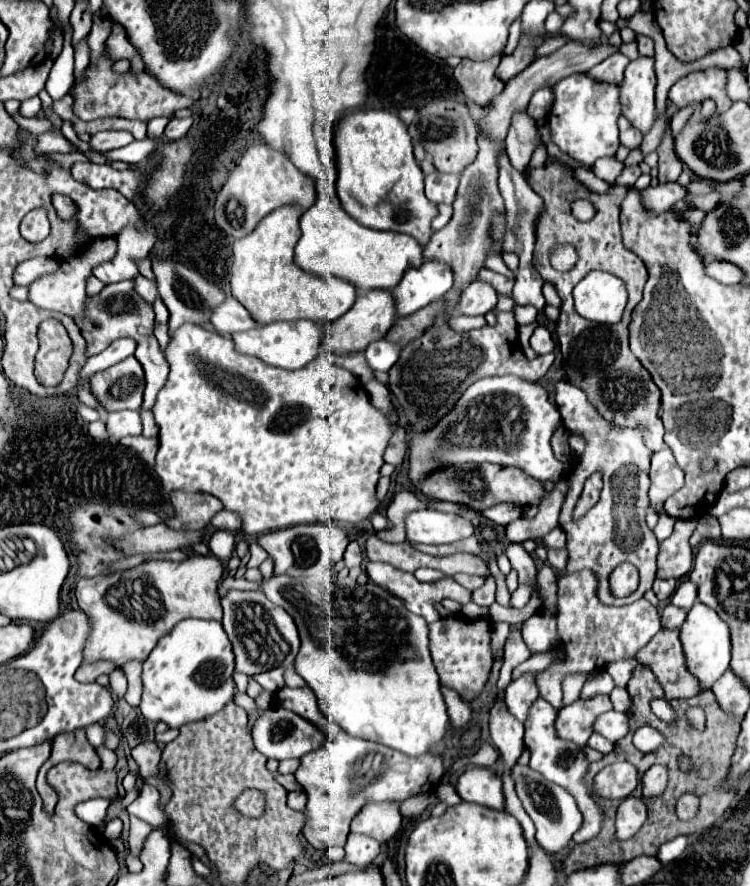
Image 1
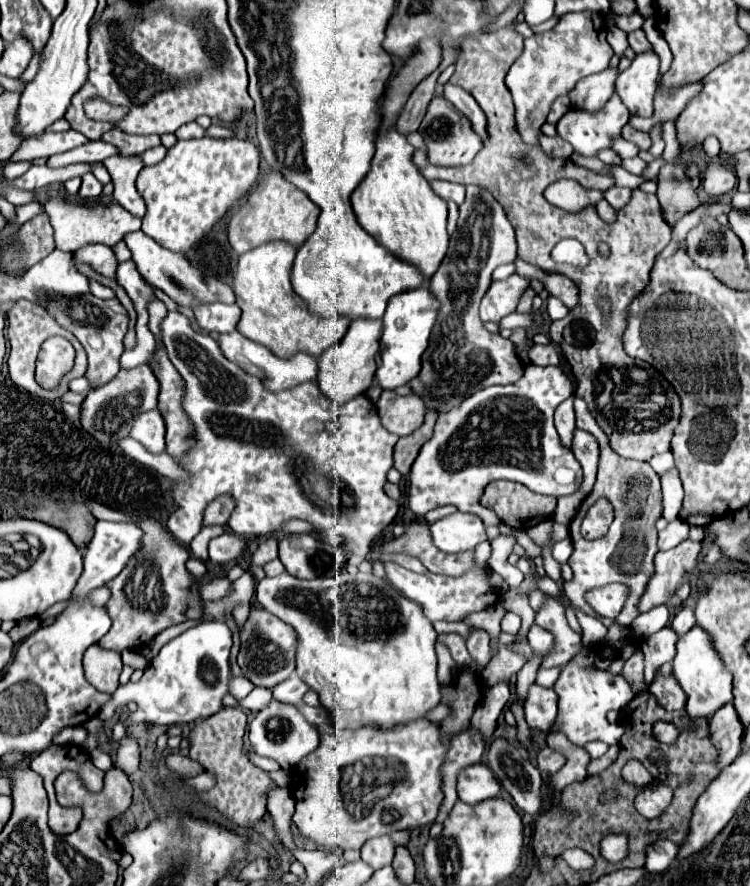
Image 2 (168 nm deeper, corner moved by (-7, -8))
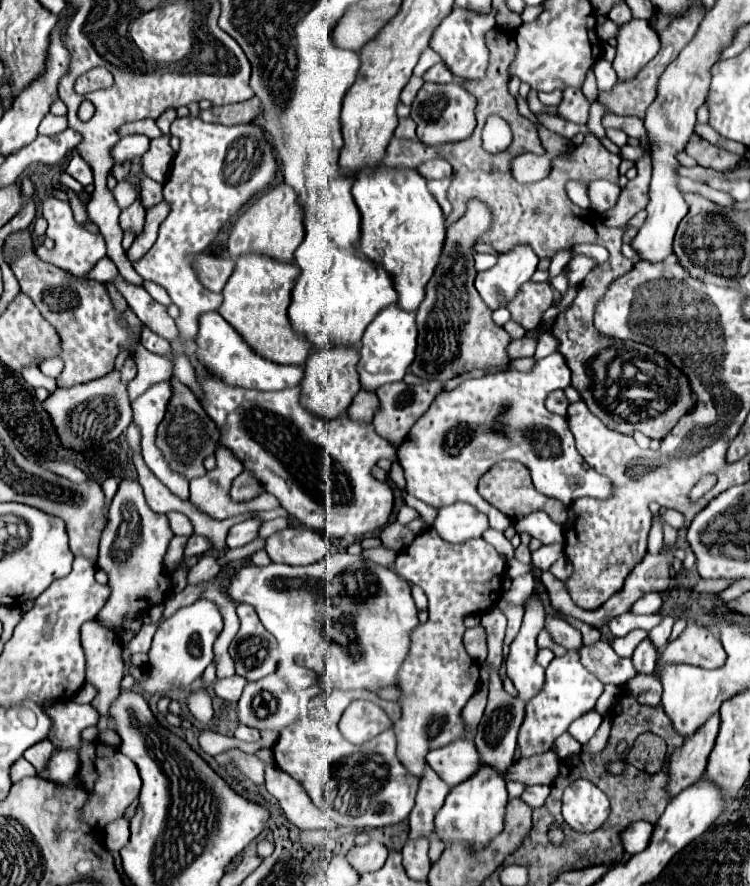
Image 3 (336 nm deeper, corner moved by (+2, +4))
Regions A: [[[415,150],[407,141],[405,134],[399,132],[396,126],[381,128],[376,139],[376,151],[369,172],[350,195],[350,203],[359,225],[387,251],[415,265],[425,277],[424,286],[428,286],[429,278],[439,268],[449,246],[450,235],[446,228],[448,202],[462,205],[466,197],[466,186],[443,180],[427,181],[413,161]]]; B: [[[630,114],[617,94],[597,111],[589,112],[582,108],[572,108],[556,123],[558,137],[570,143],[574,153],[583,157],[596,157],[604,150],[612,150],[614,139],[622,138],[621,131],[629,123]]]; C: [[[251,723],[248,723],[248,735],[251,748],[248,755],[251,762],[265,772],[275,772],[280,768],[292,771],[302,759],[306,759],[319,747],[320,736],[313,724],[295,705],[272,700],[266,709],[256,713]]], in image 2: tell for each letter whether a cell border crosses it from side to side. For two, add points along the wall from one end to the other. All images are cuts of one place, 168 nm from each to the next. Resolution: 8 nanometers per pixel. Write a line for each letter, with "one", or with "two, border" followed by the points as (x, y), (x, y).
A: two, border (430, 182), (431, 189), (447, 202)
B: one
C: two, border (250, 750), (260, 756), (273, 759), (280, 767)

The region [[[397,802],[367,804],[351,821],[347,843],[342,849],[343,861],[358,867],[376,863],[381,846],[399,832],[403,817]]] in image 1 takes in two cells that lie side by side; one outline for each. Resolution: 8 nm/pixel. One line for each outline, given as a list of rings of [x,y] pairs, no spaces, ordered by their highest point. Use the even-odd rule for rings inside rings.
[[[397,802],[367,804],[351,821],[350,832],[367,835],[379,844],[386,844],[399,832],[403,817]]]
[[[349,832],[347,843],[342,849],[343,861],[358,867],[376,863],[376,857],[381,857],[381,844],[367,835]]]

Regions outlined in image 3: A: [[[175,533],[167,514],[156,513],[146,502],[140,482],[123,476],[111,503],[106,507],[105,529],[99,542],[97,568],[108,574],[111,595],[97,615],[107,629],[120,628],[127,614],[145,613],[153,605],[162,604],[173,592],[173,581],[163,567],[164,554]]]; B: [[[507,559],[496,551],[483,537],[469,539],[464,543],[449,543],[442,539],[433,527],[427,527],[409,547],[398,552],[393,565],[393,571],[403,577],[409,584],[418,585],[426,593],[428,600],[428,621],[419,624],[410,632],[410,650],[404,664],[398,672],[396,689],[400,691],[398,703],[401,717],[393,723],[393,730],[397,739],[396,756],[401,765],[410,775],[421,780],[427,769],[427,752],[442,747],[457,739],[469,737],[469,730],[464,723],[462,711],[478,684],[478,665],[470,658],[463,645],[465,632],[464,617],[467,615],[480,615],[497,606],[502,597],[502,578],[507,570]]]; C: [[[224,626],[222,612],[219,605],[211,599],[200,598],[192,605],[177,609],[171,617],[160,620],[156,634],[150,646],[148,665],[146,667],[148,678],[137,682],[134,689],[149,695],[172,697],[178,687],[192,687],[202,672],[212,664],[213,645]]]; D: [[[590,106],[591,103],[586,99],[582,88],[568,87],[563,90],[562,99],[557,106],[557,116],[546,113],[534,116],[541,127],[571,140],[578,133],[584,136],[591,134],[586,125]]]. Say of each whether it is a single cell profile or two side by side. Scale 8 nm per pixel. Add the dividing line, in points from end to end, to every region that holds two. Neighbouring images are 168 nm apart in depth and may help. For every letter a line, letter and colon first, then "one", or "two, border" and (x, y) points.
A: one
B: one
C: one
D: two, border (557, 116), (559, 115), (572, 122), (585, 124)

